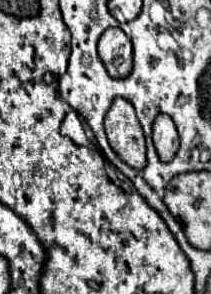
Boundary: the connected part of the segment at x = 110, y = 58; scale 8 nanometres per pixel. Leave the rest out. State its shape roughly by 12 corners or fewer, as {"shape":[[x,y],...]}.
{"shape":[[121,28],[99,38],[99,58],[109,76],[133,68],[131,40]]}

